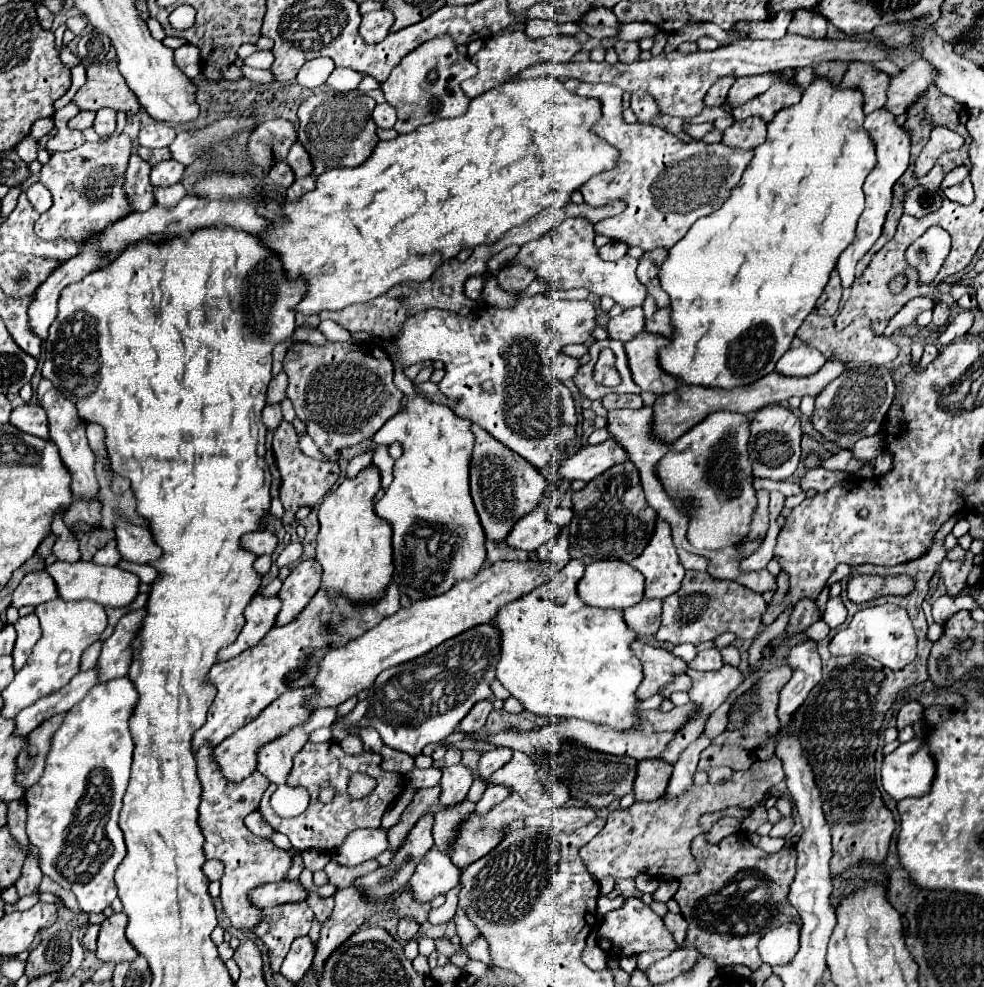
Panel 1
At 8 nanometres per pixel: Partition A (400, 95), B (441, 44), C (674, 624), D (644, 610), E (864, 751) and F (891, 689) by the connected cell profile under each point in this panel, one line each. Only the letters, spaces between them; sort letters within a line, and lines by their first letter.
A B
C
D
E F

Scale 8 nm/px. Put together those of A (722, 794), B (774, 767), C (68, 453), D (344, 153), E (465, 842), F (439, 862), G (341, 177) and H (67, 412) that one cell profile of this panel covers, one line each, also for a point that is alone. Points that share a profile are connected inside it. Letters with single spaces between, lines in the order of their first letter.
A B
C H
D
E
F
G

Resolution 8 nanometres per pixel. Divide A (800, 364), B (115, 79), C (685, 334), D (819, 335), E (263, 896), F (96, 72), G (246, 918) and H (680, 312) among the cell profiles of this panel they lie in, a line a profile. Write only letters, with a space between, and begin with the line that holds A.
A
B F
C H
D
E
G

